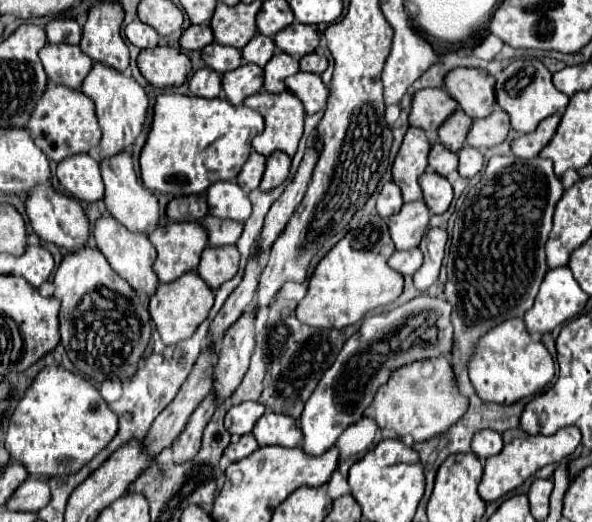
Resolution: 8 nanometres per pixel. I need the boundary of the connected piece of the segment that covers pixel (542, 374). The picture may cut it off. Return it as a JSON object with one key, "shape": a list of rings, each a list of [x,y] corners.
{"shape":[[[508,319],[496,329],[490,329],[484,337],[480,337],[480,349],[476,357],[470,361],[470,381],[482,401],[498,403],[498,405],[512,405],[524,397],[538,395],[554,377],[554,361],[548,349],[542,343],[534,343],[522,319]]]}

